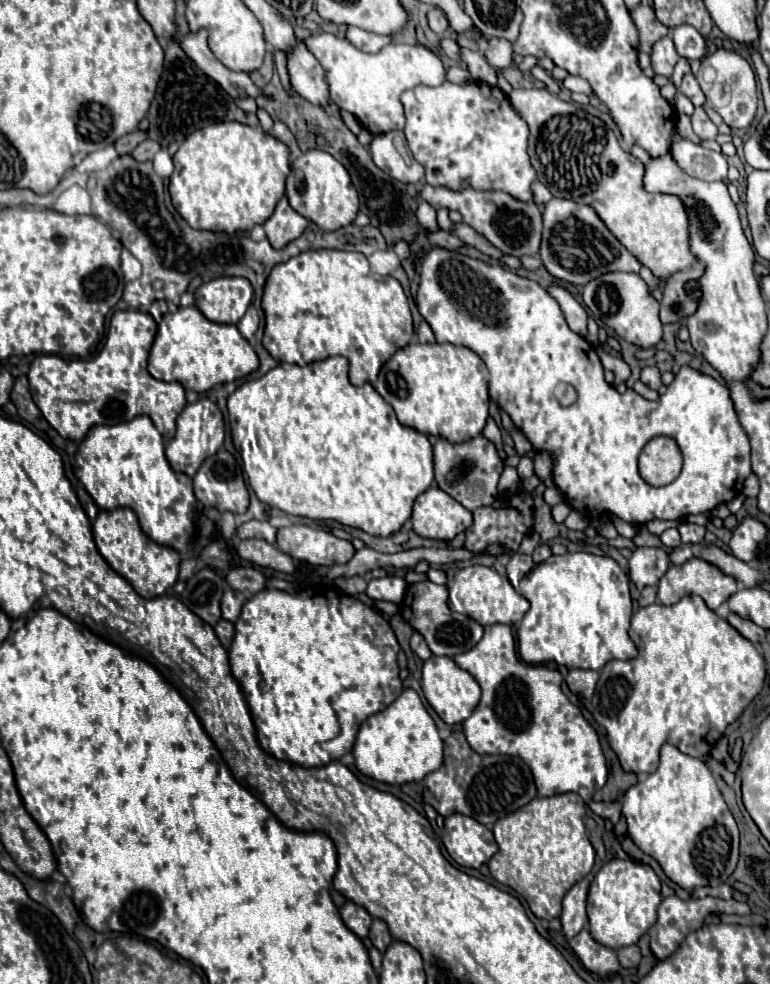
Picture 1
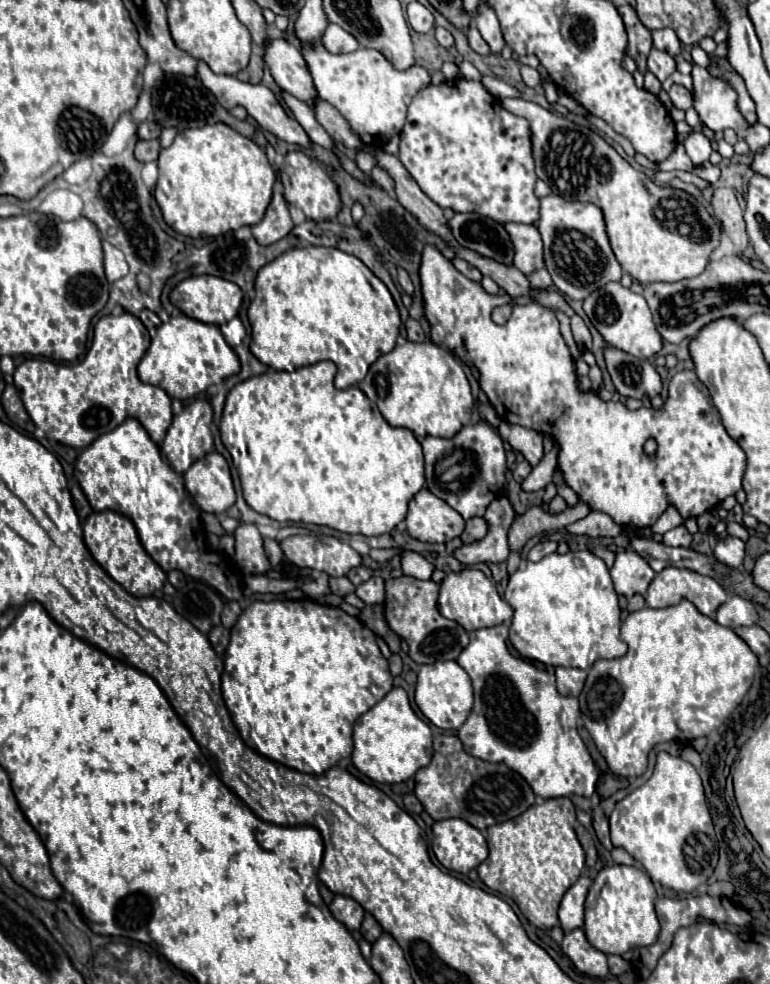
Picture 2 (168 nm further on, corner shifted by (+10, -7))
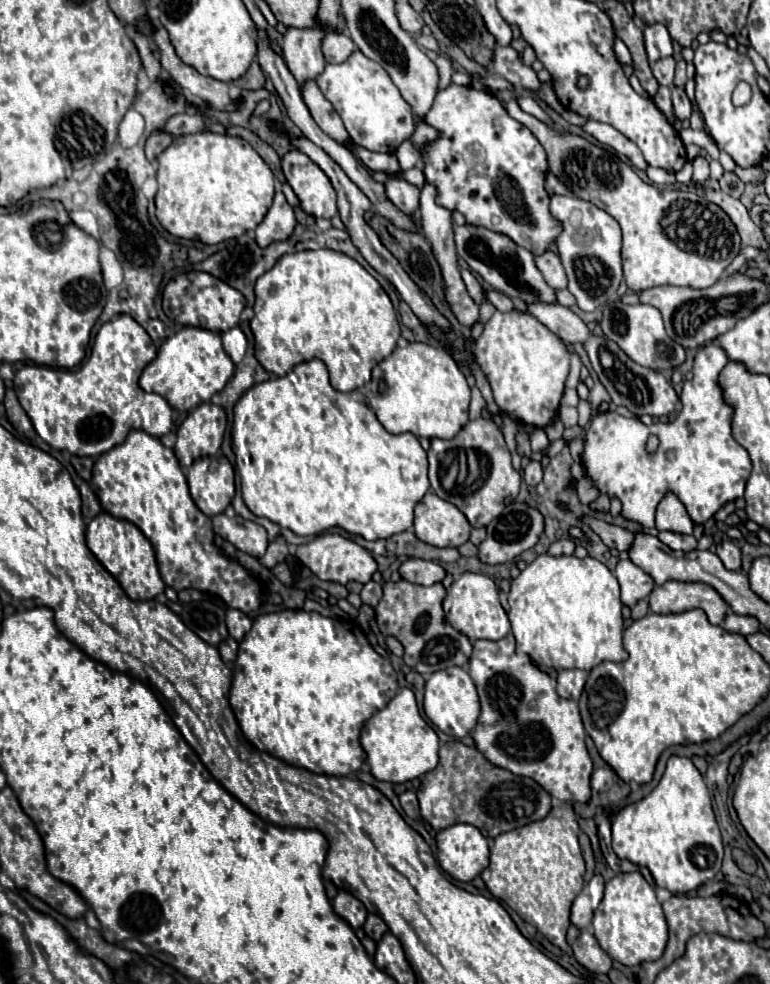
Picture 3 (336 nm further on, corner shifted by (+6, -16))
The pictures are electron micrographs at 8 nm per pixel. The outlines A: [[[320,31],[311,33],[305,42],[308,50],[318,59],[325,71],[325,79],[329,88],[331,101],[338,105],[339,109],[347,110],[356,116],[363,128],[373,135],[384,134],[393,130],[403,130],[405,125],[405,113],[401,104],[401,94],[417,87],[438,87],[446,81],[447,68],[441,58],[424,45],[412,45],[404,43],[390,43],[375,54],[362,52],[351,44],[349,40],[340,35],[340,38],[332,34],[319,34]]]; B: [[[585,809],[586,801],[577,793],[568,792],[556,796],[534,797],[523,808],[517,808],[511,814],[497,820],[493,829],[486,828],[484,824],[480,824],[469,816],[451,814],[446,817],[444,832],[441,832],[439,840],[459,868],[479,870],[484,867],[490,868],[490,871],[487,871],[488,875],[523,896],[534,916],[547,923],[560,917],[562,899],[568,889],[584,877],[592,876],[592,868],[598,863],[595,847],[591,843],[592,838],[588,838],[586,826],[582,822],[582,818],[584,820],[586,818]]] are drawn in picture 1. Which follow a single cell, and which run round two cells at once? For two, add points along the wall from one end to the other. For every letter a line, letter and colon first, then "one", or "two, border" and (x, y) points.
A: one
B: two, border (491, 829), (492, 837), (498, 849), (486, 863), (485, 867)

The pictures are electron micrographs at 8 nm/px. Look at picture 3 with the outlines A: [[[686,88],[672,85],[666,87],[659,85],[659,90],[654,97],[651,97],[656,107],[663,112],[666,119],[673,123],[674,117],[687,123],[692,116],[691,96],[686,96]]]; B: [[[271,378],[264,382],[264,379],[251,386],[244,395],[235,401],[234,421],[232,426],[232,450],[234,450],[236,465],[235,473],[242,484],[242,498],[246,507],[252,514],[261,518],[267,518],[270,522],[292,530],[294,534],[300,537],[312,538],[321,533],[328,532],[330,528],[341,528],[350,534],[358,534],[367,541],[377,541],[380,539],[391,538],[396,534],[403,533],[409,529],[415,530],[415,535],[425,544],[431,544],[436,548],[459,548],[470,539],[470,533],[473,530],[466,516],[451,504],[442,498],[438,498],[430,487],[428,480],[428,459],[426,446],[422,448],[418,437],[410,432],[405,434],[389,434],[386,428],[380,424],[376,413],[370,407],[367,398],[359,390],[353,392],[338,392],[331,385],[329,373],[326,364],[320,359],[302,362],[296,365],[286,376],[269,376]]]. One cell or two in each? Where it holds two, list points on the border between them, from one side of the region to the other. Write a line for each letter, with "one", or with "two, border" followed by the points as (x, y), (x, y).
A: two, border (671, 87), (670, 101), (674, 116)
B: two, border (430, 489), (415, 504), (412, 527)

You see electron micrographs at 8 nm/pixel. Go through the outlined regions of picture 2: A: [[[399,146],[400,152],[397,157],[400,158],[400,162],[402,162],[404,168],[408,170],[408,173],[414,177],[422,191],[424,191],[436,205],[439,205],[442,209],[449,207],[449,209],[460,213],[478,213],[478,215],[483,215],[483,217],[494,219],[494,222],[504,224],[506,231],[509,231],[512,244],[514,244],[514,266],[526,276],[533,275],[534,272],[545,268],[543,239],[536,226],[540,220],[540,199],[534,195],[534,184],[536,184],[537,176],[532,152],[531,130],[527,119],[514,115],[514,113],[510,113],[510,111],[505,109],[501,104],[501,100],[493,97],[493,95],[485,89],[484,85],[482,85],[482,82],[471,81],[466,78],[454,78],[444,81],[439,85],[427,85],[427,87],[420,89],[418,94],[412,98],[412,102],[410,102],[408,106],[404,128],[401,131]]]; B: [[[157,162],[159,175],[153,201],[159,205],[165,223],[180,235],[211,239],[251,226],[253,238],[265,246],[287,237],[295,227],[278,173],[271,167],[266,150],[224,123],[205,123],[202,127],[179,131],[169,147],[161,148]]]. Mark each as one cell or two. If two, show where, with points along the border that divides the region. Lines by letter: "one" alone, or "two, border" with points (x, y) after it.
A: two, border (504, 224), (507, 222), (522, 222), (535, 225)
B: two, border (277, 180), (272, 186), (271, 197), (265, 211), (261, 218), (251, 226)

